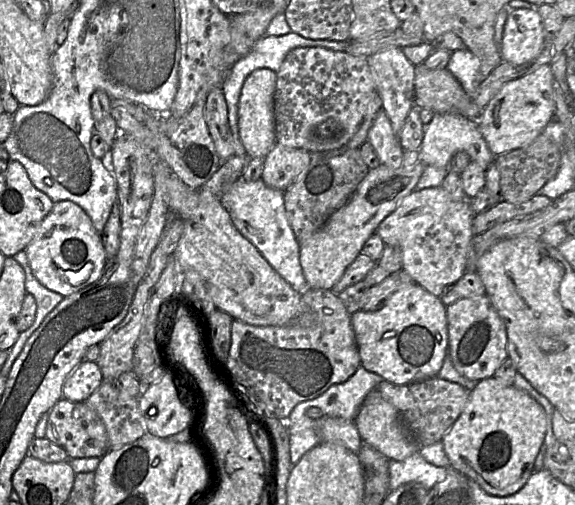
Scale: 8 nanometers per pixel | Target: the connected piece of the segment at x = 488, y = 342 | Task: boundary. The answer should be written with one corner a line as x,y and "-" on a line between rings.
487,295
461,298
446,306
448,356
464,377
479,381
493,377
508,357
506,326

